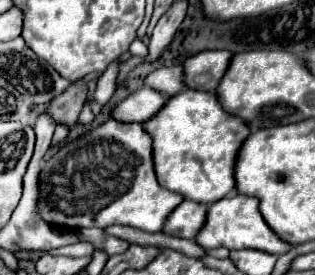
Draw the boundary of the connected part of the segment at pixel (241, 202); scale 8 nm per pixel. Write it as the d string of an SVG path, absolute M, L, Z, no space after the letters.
M242 193L228 195L208 207L206 223L200 229L200 233L196 235L196 241L206 249L214 249L214 247L260 249L260 251L274 253L274 255L284 255L284 253L288 253L288 249L292 249L292 245L288 245L286 241L276 237L276 233L268 227L268 223L264 221L264 217L258 209L258 199L250 197L250 195L242 195Z

